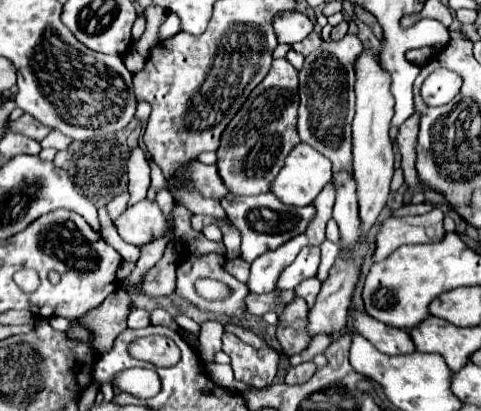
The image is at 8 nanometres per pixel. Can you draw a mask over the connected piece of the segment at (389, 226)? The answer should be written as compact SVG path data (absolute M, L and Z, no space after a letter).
M431 209L419 217L389 217L379 223L373 263L383 261L397 247L407 243L433 243L443 237L443 211Z

